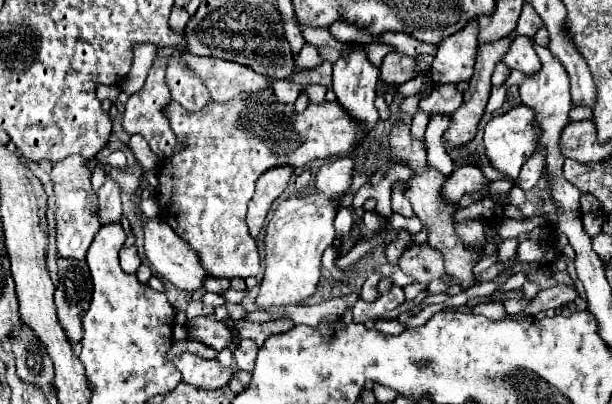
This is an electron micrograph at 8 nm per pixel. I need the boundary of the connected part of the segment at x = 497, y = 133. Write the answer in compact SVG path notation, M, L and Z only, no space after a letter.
M518 106L518 108L512 108L510 112L506 112L506 114L502 114L502 116L492 118L492 120L486 124L486 130L484 130L484 146L486 146L486 158L488 158L490 166L496 168L498 172L506 174L506 178L490 180L490 182L488 182L488 188L490 188L494 194L508 192L508 190L514 186L522 164L524 164L524 162L534 154L534 150L536 150L536 128L532 128L532 116L530 116L528 108Z

